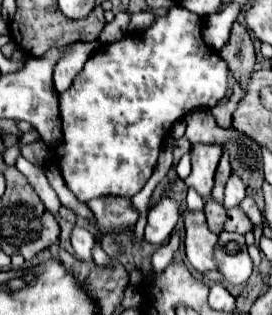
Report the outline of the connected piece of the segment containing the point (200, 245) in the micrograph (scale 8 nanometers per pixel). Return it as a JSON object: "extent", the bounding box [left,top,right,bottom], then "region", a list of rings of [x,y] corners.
{"extent":[183,210,217,272],"region":[[[183,210],[185,222],[185,254],[191,266],[199,272],[207,272],[215,268],[213,262],[213,246],[217,244],[217,234],[207,228],[203,210]]]}

